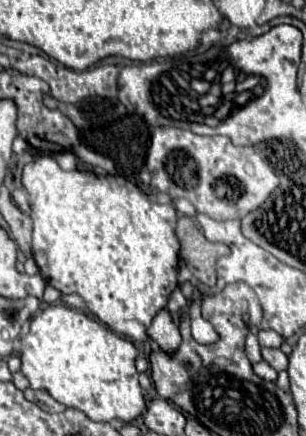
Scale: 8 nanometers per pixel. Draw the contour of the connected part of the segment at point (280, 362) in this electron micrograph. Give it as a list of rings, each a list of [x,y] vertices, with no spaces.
[[[262,348],[262,358],[264,358],[264,362],[268,362],[274,370],[286,370],[286,366],[288,366],[288,356],[286,356],[282,350]]]

